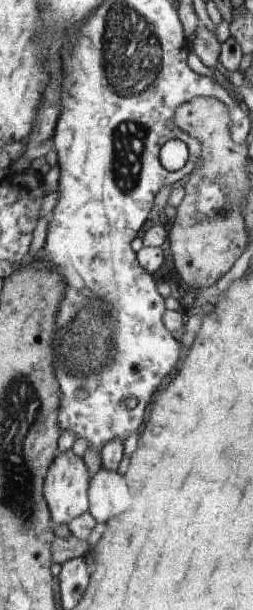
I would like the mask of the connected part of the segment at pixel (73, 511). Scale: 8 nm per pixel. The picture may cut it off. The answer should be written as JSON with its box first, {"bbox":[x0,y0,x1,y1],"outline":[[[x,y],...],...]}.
{"bbox":[44,447,91,526],"outline":[[[73,447],[60,452],[52,462],[47,479],[44,482],[44,496],[46,496],[51,508],[54,526],[57,524],[69,525],[71,520],[89,511],[91,507],[89,501],[90,487],[90,472],[88,472],[88,466],[86,466],[82,455],[78,455]]]}

